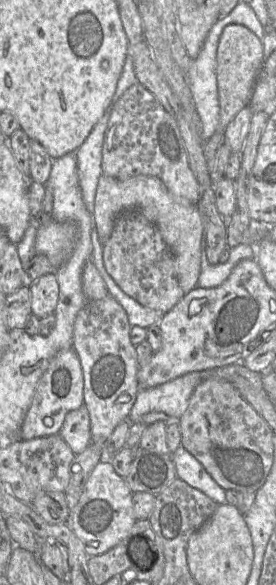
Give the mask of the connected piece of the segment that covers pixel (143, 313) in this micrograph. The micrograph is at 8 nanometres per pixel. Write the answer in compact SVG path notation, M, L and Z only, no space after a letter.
M108 272L99 273L107 286L109 295L114 297L126 311L131 326L140 326L147 329L149 326L159 325L164 315L163 313L147 308L129 297L118 287Z

